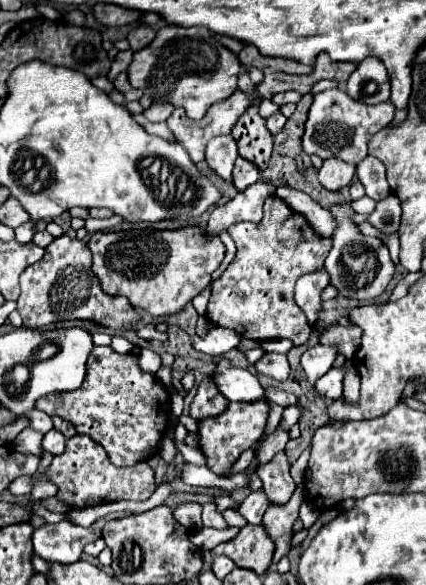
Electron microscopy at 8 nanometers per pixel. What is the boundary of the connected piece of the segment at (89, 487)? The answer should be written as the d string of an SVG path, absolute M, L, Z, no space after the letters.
M76 434L66 442L66 450L60 456L54 456L52 466L48 470L52 482L58 486L58 498L64 500L72 508L88 508L112 500L148 500L154 490L154 470L148 462L138 462L136 466L118 468L110 462L108 454L100 444L96 444L88 436Z

